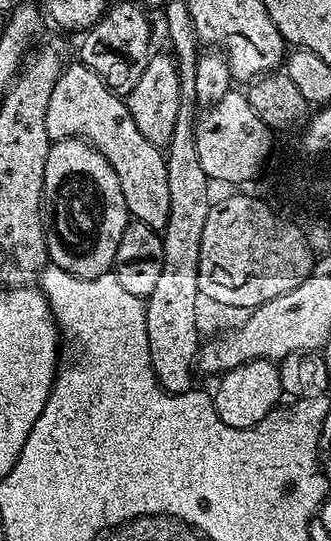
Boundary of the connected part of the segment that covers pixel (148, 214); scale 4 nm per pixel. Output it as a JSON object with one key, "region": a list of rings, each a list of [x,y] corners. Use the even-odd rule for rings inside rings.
{"region":[[[77,60],[71,62],[71,66],[69,63],[56,80],[56,88],[52,88],[52,96],[48,99],[48,116],[44,116],[46,134],[51,143],[63,142],[66,138],[81,138],[89,146],[95,146],[104,160],[112,164],[120,180],[120,192],[124,192],[129,217],[161,231],[168,220],[165,153],[144,140],[125,101],[113,94],[104,80],[92,72],[92,68]]]}

